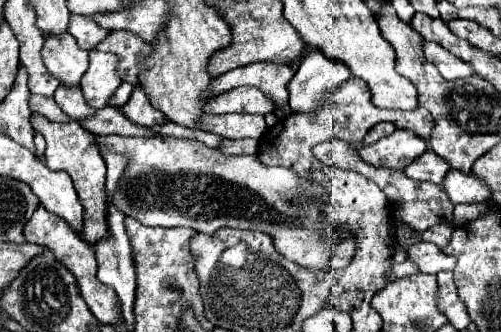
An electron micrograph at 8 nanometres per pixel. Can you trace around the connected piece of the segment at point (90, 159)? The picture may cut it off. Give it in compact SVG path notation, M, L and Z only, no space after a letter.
M41 113L31 115L31 127L35 133L41 133L45 137L47 149L45 149L45 163L49 169L67 171L73 179L75 191L83 203L85 215L83 215L83 233L81 239L89 245L95 245L99 239L107 237L105 227L105 161L99 155L99 147L95 143L95 135L85 131L79 123L53 123Z

